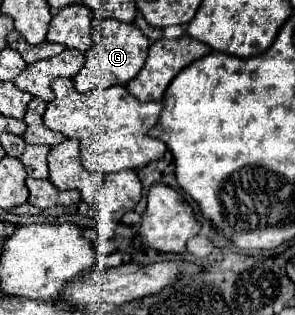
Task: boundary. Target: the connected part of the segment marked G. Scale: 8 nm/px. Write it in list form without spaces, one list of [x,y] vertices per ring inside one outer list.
[[[104,19],[100,31],[94,31],[94,45],[86,51],[86,63],[74,77],[74,87],[80,93],[92,89],[106,89],[112,85],[126,85],[142,69],[148,55],[150,41],[134,23],[124,23],[116,19]]]

